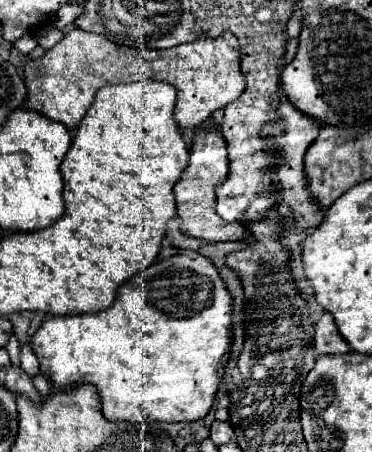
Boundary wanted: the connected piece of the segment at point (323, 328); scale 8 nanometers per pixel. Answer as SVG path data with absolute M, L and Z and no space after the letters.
M325 312L323 318L315 324L315 352L319 356L351 352L349 344L341 338L341 334L333 322L333 316L329 312Z

